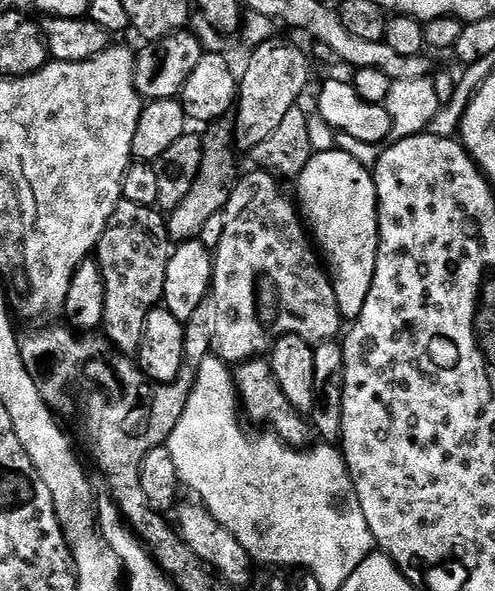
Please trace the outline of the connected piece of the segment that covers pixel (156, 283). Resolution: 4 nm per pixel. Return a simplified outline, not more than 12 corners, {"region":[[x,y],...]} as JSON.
{"region":[[121,200],[95,247],[101,334],[138,355],[173,243],[156,207]]}

